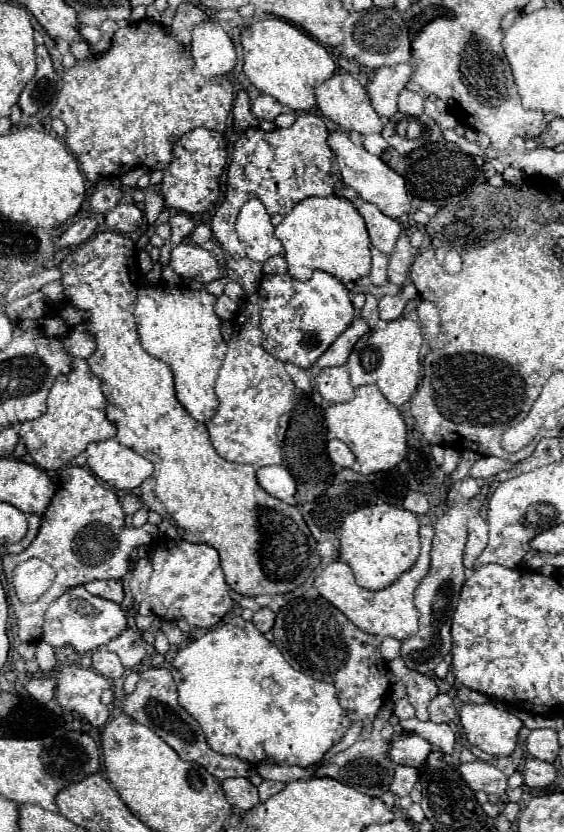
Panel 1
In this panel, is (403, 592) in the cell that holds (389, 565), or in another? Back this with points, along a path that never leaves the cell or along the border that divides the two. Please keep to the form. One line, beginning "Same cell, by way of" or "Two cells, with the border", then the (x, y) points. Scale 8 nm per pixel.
Two cells, with the border (372, 591), (384, 590), (386, 587), (397, 582), (407, 570), (413, 568), (414, 563), (417, 563), (418, 560)

